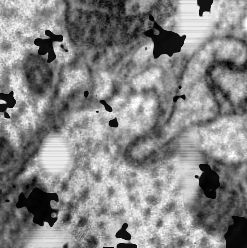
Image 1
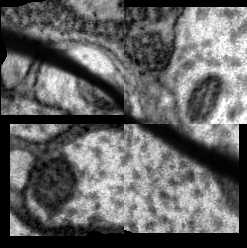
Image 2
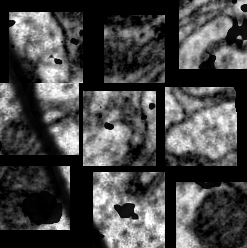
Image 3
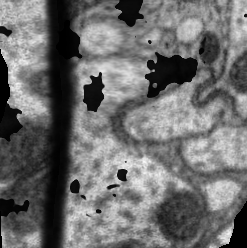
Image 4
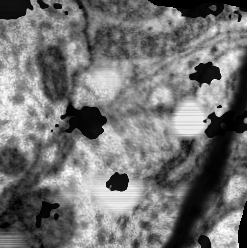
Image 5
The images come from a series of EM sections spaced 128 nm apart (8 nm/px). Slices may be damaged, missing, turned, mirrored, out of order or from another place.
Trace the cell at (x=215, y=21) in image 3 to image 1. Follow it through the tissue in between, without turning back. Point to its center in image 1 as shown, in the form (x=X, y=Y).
(x=195, y=103)

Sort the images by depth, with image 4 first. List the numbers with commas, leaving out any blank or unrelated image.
4, 2, 1, 5, 3

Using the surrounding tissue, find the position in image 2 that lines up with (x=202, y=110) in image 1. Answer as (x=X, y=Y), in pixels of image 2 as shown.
(x=53, y=88)

